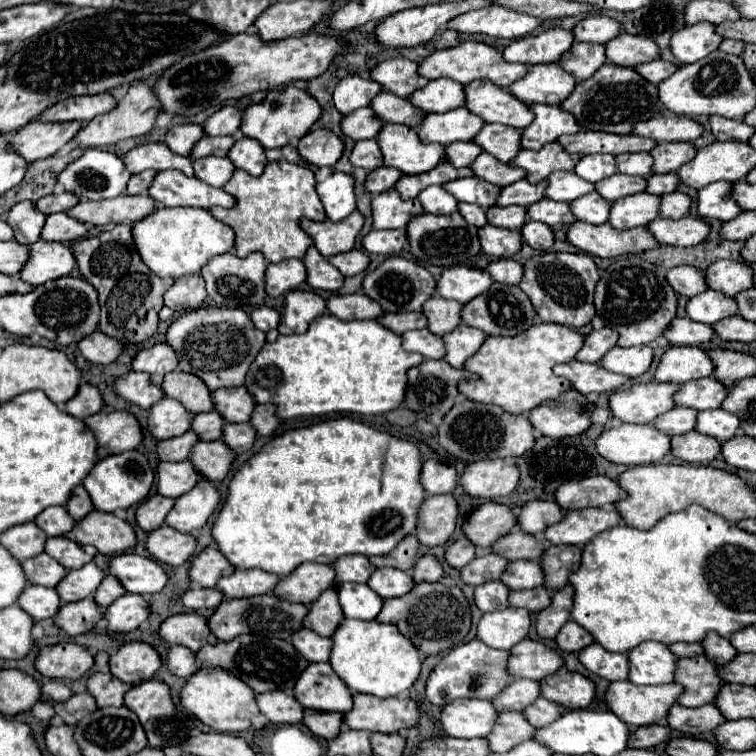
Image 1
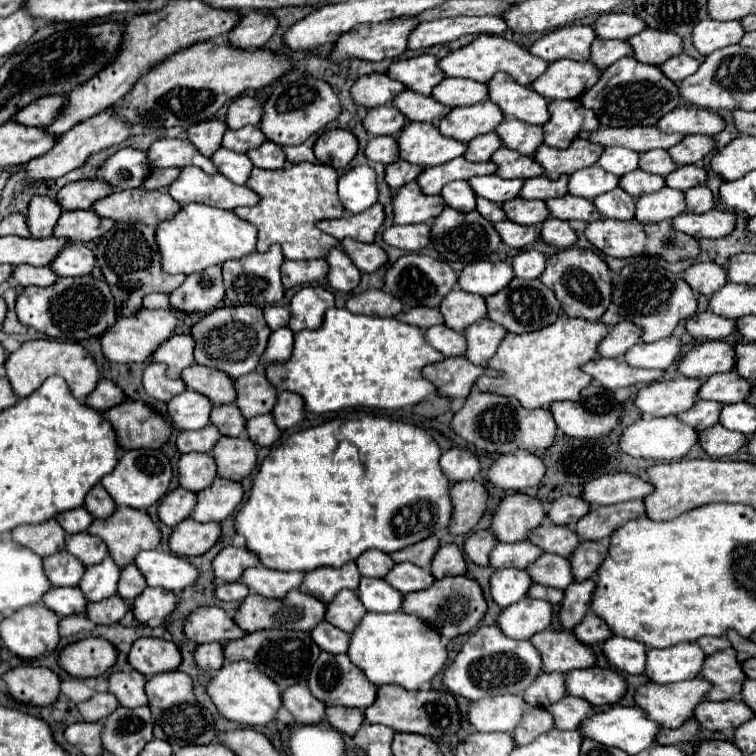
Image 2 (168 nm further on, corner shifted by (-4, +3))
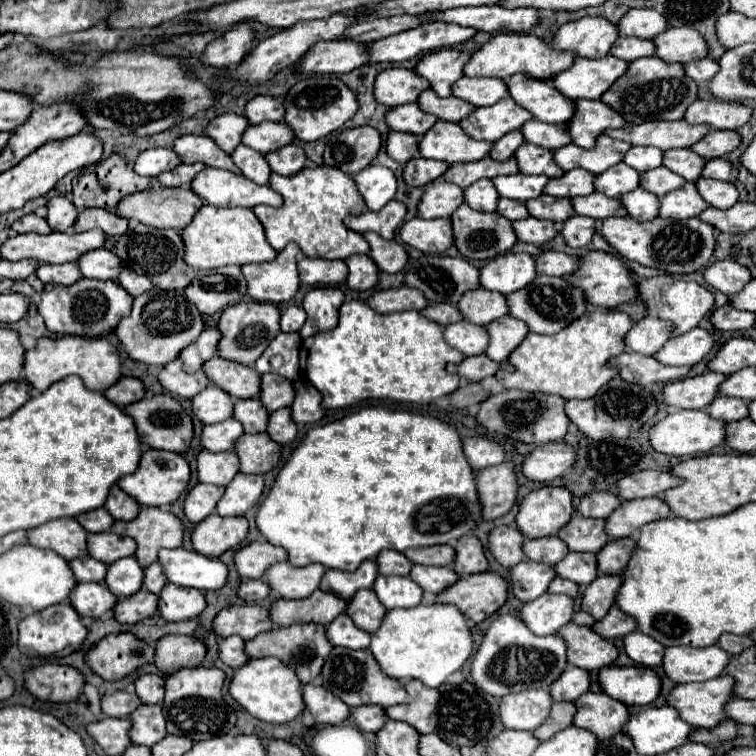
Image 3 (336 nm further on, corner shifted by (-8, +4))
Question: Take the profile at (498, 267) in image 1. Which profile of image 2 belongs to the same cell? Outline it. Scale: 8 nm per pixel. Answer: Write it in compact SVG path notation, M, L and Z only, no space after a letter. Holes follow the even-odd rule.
M521 250L519 254L515 254L511 258L513 270L517 278L525 278L525 280L533 280L539 278L539 274L543 274L545 270L545 254L537 252L537 250Z

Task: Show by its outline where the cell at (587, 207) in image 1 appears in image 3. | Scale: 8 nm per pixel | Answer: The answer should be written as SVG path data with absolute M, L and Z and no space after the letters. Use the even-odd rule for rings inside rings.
M637 187L629 193L623 193L619 197L619 201L627 209L627 215L633 217L635 221L651 221L657 217L659 197L641 187Z

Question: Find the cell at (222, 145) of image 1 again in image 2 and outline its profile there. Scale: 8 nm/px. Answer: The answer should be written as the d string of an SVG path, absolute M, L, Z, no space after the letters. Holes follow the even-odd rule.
M243 126L239 130L227 130L223 136L223 146L235 152L247 152L255 146L261 146L267 138L257 126Z

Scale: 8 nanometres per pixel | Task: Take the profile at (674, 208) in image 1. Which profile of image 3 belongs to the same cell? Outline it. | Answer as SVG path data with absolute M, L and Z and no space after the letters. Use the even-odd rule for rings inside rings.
M697 179L695 187L699 195L717 209L729 209L731 205L737 203L737 189L731 183L725 181L715 181L715 179Z

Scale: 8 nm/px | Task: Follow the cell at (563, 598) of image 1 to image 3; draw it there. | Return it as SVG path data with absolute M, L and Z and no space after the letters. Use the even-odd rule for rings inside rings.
M597 575L597 579L583 589L581 609L593 615L597 621L603 619L609 607L613 605L619 585L621 585L621 575Z

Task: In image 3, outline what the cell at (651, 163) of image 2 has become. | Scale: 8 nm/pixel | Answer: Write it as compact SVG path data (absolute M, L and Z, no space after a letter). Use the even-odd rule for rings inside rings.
M669 149L663 153L663 165L681 175L685 181L695 181L705 165L705 159L689 149Z

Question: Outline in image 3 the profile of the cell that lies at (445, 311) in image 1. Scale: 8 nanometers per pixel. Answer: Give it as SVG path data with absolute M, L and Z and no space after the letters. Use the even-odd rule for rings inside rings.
M481 287L467 291L459 299L457 309L459 309L459 313L463 315L465 321L475 323L475 325L487 325L487 323L507 315L505 295L491 293L491 291L481 289Z

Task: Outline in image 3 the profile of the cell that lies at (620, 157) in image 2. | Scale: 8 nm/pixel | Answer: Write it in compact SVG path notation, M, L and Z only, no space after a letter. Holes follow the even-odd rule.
M631 147L625 157L623 157L623 163L633 167L635 171L643 173L643 171L649 171L649 169L655 169L661 165L661 157L663 157L663 151L661 149L653 149L653 147Z

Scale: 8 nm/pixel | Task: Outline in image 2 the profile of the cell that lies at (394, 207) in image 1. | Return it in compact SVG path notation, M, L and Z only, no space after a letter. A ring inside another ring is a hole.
M409 182L393 196L395 224L431 224L447 206L443 196L427 196L417 182Z

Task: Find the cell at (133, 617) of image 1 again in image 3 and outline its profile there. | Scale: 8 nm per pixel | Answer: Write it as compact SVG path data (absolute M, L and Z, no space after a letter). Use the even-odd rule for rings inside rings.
M167 583L159 593L157 613L165 621L185 621L189 617L199 615L203 607L205 607L203 591Z

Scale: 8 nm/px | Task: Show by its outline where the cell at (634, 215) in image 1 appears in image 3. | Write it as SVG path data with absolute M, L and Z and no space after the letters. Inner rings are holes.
M687 181L683 187L667 193L661 197L659 217L663 219L687 219L697 217L709 205L699 197L695 183Z

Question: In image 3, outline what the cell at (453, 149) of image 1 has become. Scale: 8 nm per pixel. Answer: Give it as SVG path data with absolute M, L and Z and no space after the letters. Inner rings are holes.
M509 131L505 137L493 141L491 145L491 151L489 151L489 157L495 159L495 161L505 161L513 155L513 151L523 143L523 135L521 131Z

